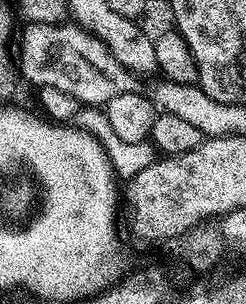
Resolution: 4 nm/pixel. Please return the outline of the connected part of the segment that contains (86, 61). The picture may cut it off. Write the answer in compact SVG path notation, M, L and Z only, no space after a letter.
M75 22L59 24L23 25L24 33L18 36L18 72L37 89L62 90L79 100L84 106L106 106L110 98L126 96L137 91L137 73L127 68L110 54L110 50L97 36L91 36Z

